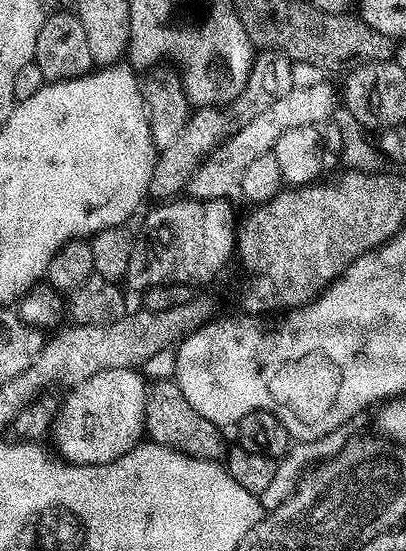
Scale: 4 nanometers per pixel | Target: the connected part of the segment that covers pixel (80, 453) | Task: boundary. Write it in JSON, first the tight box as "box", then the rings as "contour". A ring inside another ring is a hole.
{"box":[52,369,148,465],"contour":[[[138,369],[100,371],[84,383],[73,386],[61,402],[54,419],[52,438],[63,462],[76,465],[103,465],[120,459],[144,437],[148,382]]]}

